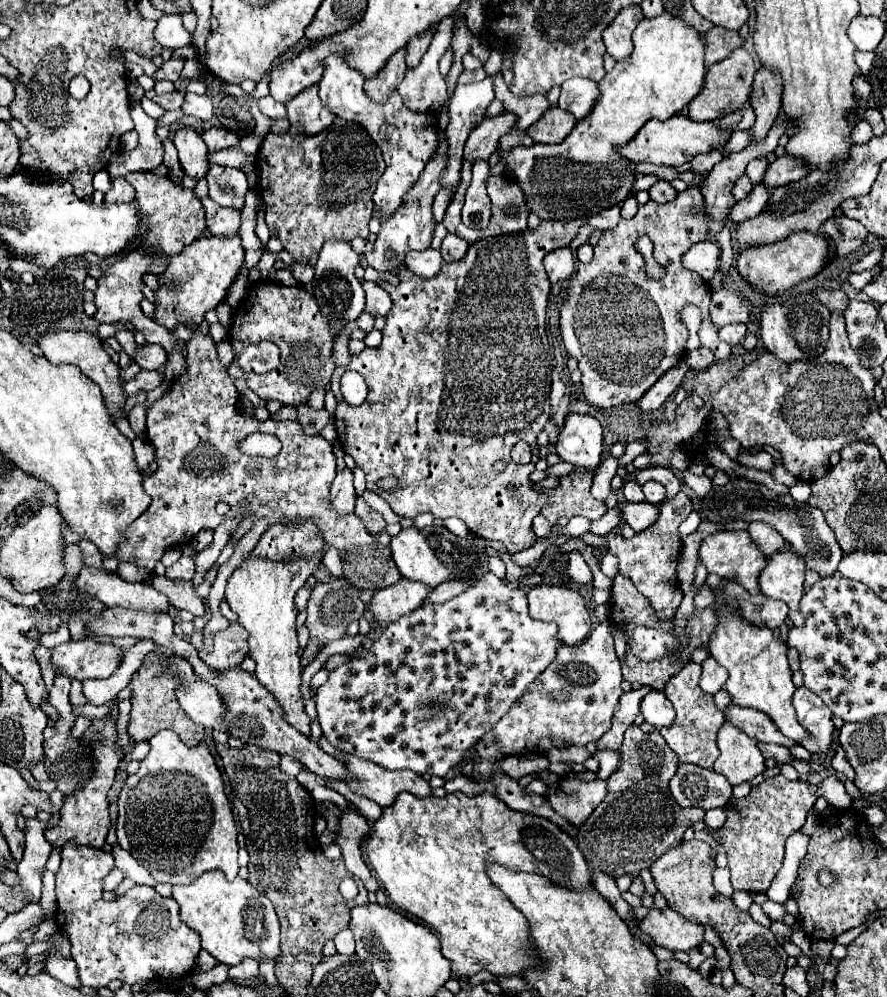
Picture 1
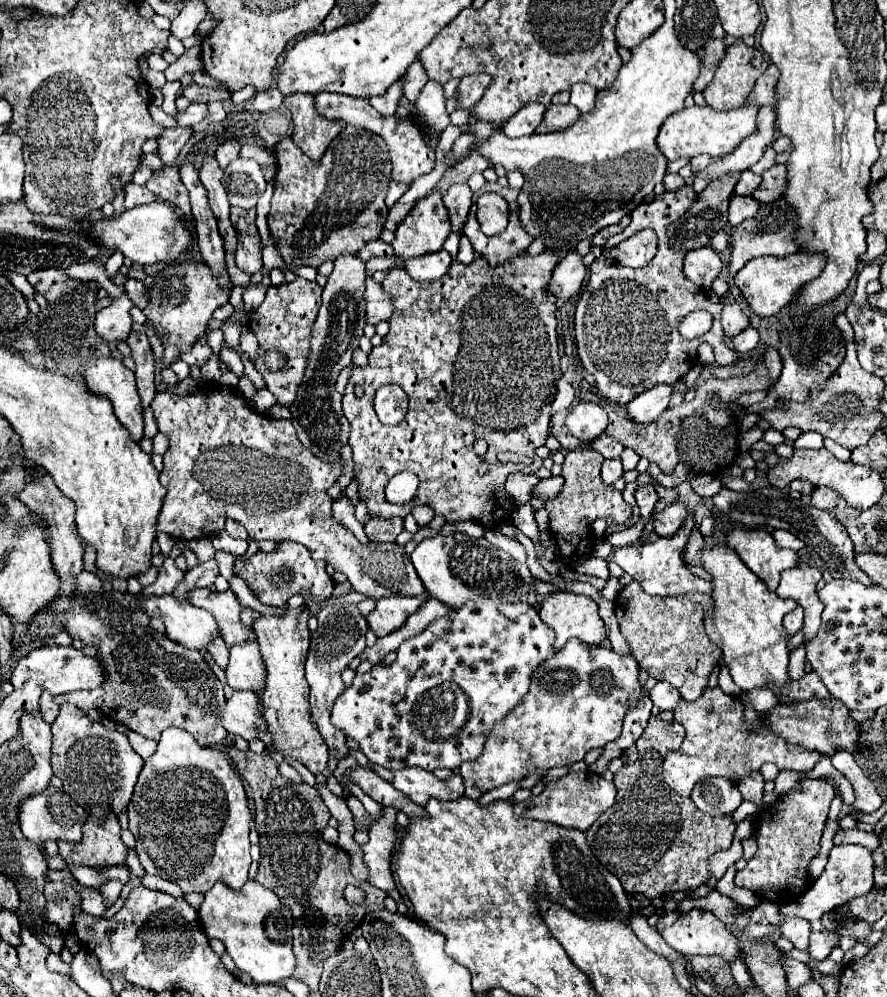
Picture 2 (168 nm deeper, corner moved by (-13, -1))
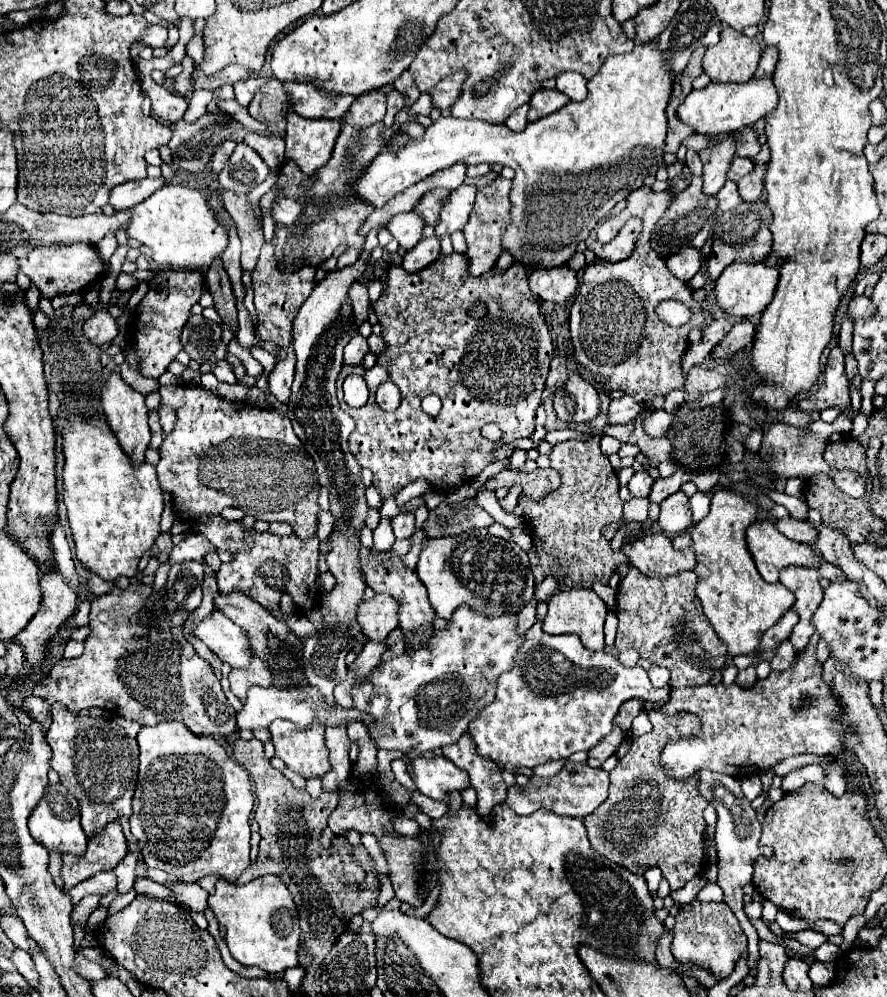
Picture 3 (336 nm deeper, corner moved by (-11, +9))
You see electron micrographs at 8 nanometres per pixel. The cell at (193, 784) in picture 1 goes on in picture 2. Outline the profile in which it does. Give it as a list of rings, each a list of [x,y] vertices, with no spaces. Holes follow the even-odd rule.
[[[168,728],[158,740],[156,752],[144,762],[142,774],[134,788],[130,806],[130,832],[136,838],[136,852],[148,874],[170,880],[188,892],[208,892],[216,880],[240,890],[250,870],[250,808],[242,780],[228,758],[216,748],[202,748],[186,730]]]

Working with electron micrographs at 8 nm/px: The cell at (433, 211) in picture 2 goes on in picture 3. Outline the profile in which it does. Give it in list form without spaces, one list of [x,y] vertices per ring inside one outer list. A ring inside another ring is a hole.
[[[448,188],[430,190],[430,192],[426,192],[426,194],[422,196],[420,206],[416,206],[414,210],[420,212],[420,216],[424,218],[424,222],[426,222],[428,226],[436,226],[436,220],[440,218],[438,214],[440,214],[440,210],[442,210],[442,206],[444,206],[444,202],[446,202],[448,196],[450,196],[450,190],[448,190]]]

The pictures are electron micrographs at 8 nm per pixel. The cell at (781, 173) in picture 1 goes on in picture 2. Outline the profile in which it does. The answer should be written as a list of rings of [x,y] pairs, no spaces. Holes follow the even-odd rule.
[[[776,164],[770,170],[766,170],[766,174],[762,174],[762,184],[758,186],[758,190],[752,196],[758,198],[760,202],[774,202],[784,196],[786,180],[788,180],[786,166]]]

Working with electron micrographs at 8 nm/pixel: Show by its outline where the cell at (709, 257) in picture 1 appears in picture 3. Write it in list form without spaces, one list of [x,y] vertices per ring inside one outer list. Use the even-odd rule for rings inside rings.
[[[686,248],[684,252],[672,254],[666,260],[668,270],[682,282],[688,282],[702,266],[702,252],[696,248]]]

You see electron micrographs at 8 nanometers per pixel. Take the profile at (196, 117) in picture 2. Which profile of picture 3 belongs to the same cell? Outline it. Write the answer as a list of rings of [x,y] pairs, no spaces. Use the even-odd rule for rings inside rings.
[[[142,76],[142,88],[150,98],[150,114],[166,124],[174,124],[180,120],[188,108],[186,100],[180,100],[174,92],[156,84],[150,76]]]

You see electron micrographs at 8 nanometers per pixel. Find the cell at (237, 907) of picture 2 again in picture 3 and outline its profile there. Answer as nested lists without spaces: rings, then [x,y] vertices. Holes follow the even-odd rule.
[[[278,876],[256,878],[244,886],[220,880],[208,902],[218,922],[226,926],[226,942],[230,954],[240,964],[258,966],[270,974],[282,974],[288,968],[298,966],[300,918],[292,894]]]

